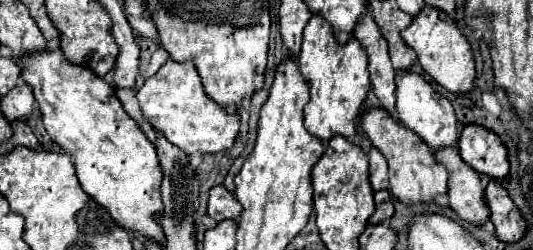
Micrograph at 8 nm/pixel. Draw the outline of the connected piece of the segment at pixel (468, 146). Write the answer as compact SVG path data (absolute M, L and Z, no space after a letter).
M465 125L459 143L461 159L495 181L509 179L509 159L503 141L481 125Z

